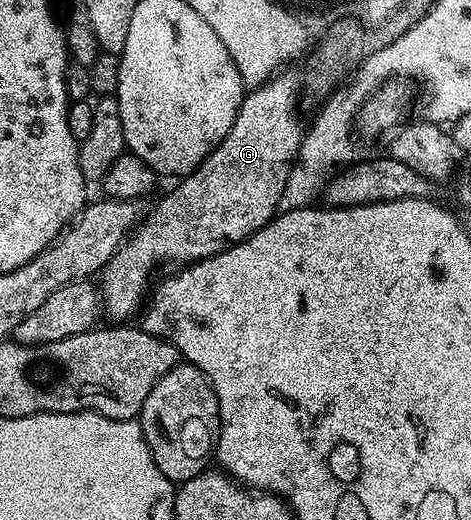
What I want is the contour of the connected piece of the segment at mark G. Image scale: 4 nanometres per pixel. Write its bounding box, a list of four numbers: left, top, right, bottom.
[98,70,305,322]

